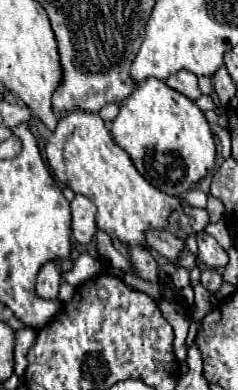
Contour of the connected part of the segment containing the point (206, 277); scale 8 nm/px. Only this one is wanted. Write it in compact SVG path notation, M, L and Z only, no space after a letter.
M202 270L202 278L200 278L202 286L208 290L208 292L216 292L220 286L222 286L222 274L218 270Z

